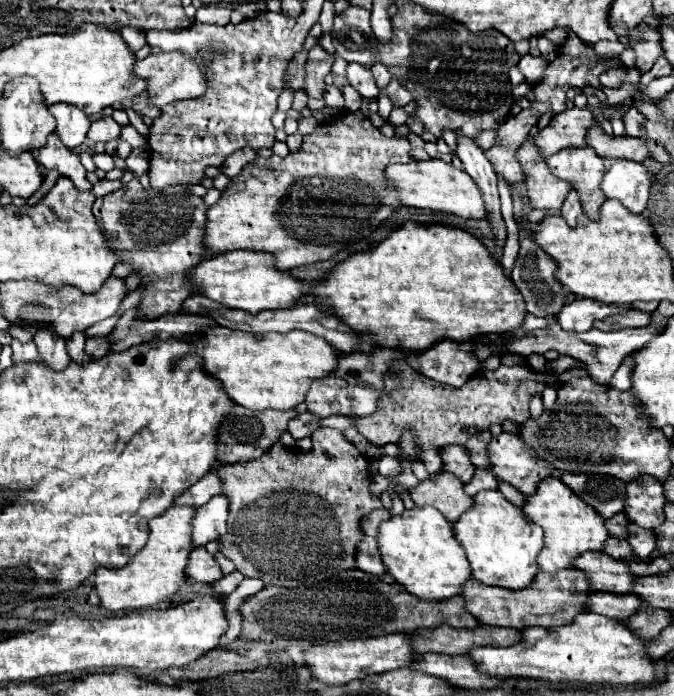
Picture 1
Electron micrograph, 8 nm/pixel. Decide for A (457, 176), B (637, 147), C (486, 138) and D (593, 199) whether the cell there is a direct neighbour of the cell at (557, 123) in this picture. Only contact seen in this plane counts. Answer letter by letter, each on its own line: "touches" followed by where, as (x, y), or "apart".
A: apart
B: touches (588, 134)
C: apart
D: touches (565, 148)

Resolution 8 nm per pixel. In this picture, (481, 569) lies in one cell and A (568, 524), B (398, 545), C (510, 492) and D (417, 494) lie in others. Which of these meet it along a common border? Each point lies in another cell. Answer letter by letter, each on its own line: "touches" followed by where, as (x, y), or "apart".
A: touches (542, 537)
B: touches (463, 549)
C: touches (508, 499)
D: touches (466, 511)

